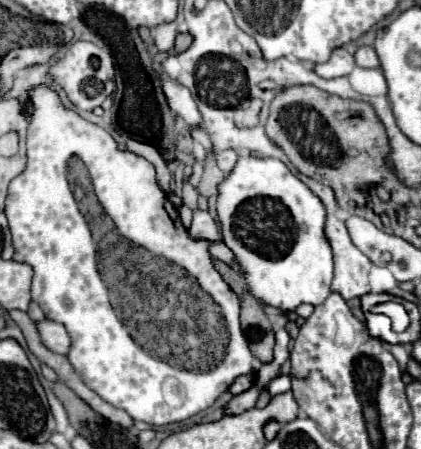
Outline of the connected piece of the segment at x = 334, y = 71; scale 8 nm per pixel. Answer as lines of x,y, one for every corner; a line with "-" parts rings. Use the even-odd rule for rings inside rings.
338,47
332,51
332,55
326,63
316,63
314,71
324,79
334,79
334,77
350,75
354,67
356,67
354,57
344,47

